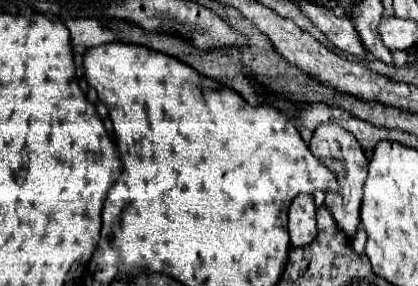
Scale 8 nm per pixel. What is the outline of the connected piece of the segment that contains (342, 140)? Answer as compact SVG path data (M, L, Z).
M328 123L328 125L320 125L314 131L314 137L310 141L310 151L338 177L340 183L340 191L338 193L328 193L326 195L326 207L332 213L336 225L350 237L354 239L358 225L360 225L360 203L362 203L362 187L368 175L368 159L362 153L360 143L354 139L354 135L350 135L348 131L344 131L342 127Z

